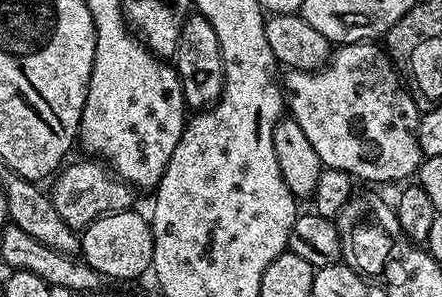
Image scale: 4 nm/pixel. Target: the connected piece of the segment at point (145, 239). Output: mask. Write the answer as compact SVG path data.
M139 210L116 211L95 219L83 228L80 251L85 263L89 263L105 280L136 279L152 266L152 224L138 213Z

